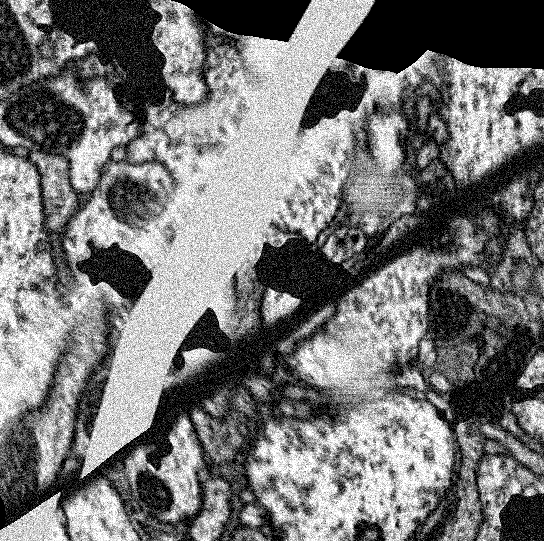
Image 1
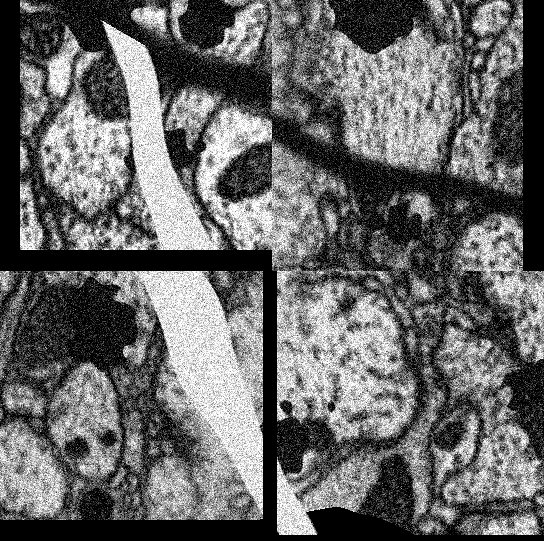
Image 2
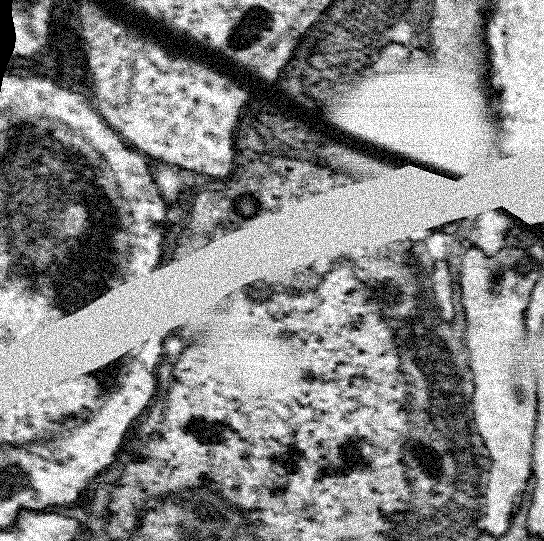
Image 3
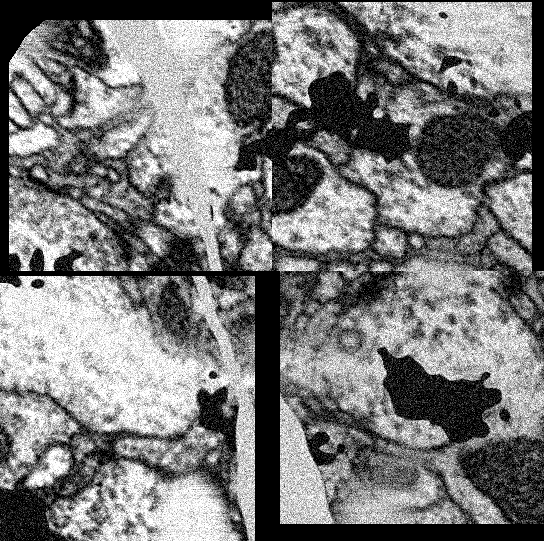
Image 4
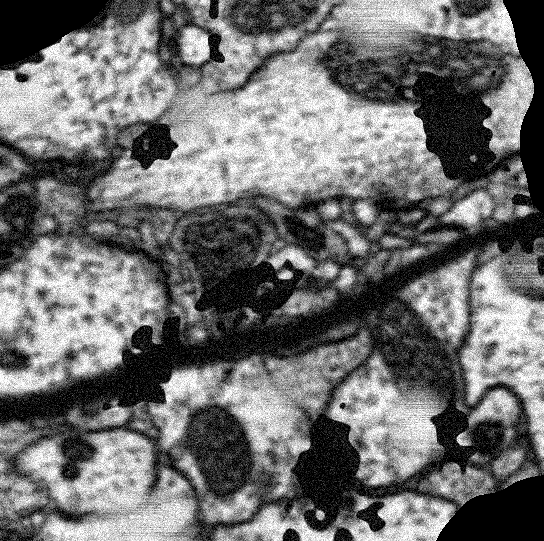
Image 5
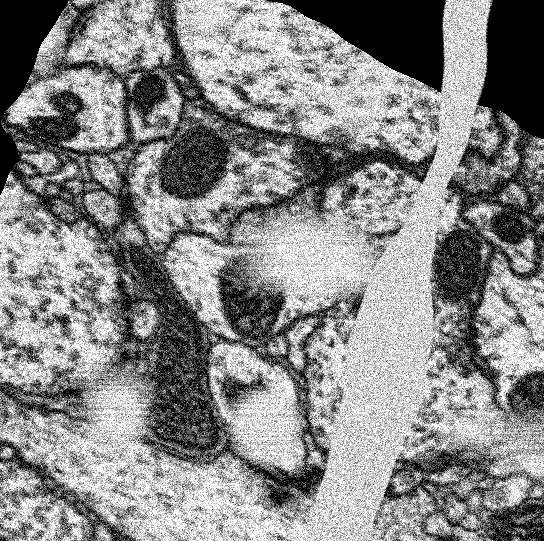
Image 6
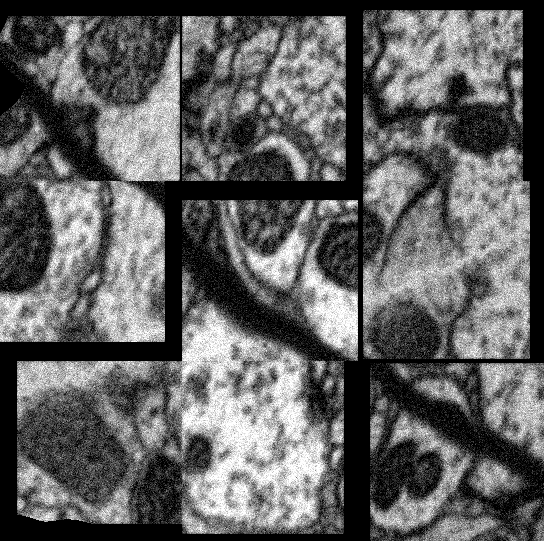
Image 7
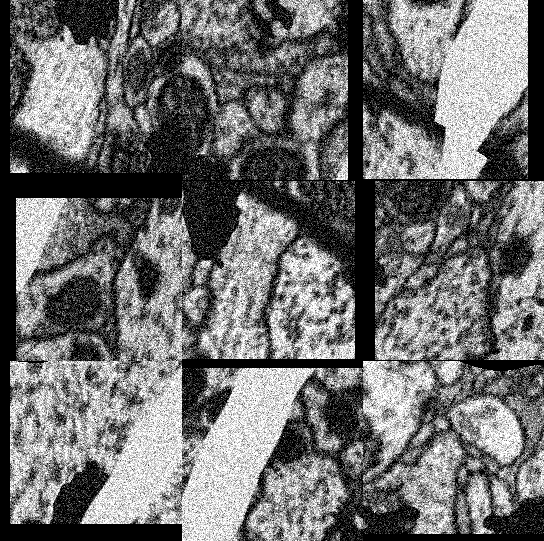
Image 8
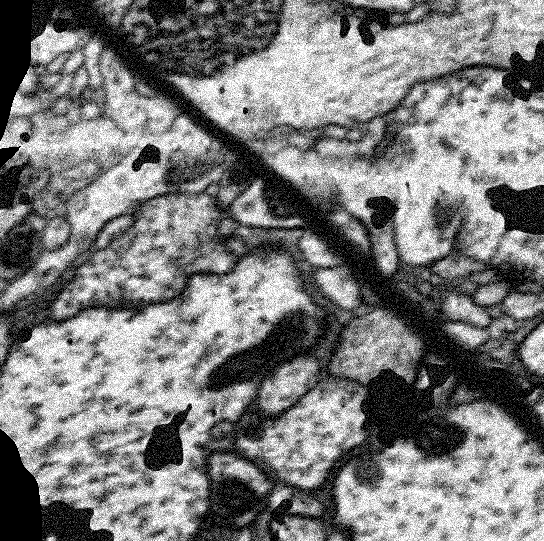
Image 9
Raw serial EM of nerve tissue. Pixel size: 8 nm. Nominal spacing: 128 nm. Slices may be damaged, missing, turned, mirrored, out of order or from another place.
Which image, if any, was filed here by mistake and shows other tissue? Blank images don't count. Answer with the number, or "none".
3

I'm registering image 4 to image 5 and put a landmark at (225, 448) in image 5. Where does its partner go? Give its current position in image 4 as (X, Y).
(446, 152)

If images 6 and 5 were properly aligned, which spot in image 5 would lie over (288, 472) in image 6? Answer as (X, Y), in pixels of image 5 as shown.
(359, 197)

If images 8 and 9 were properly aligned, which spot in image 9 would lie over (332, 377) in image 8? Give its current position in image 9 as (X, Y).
(184, 480)

